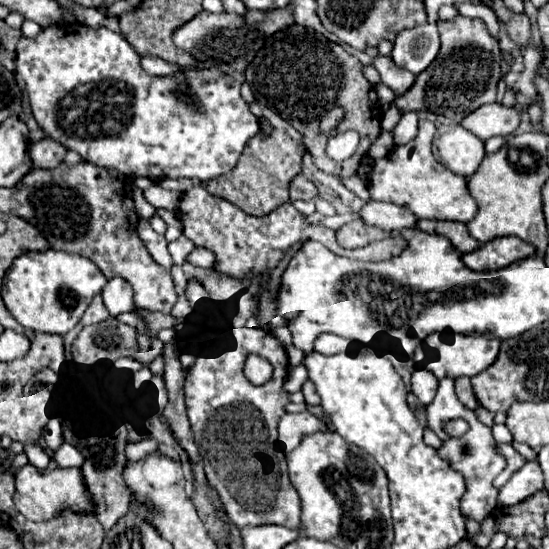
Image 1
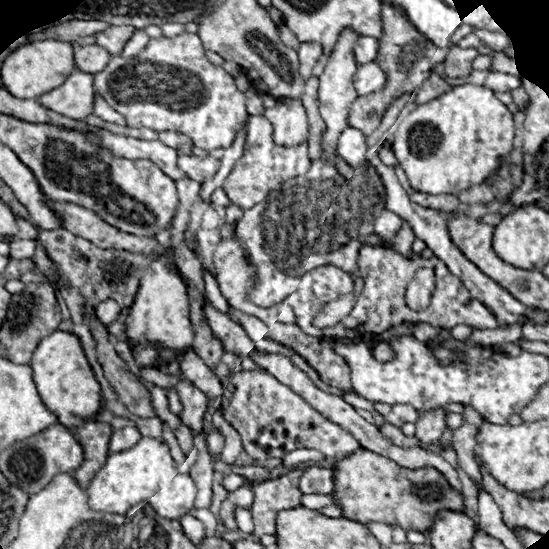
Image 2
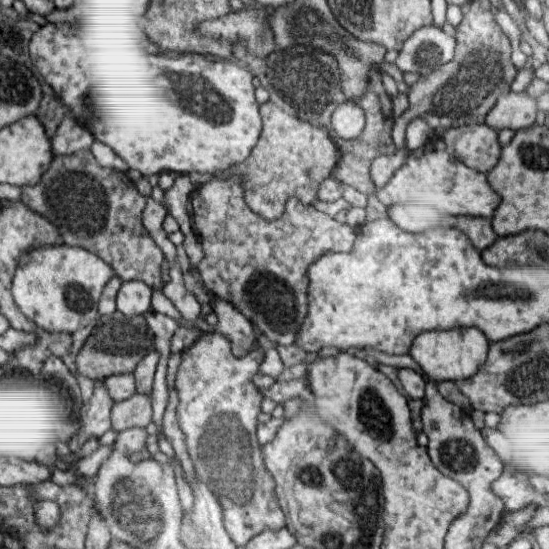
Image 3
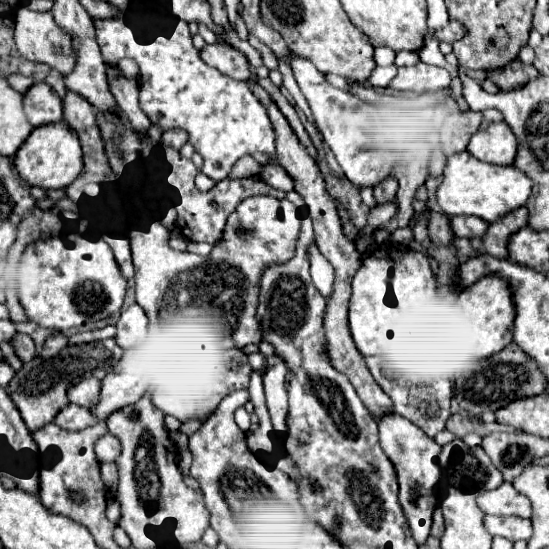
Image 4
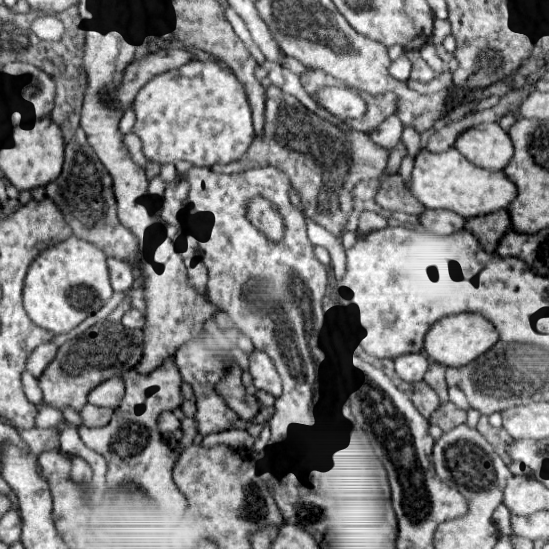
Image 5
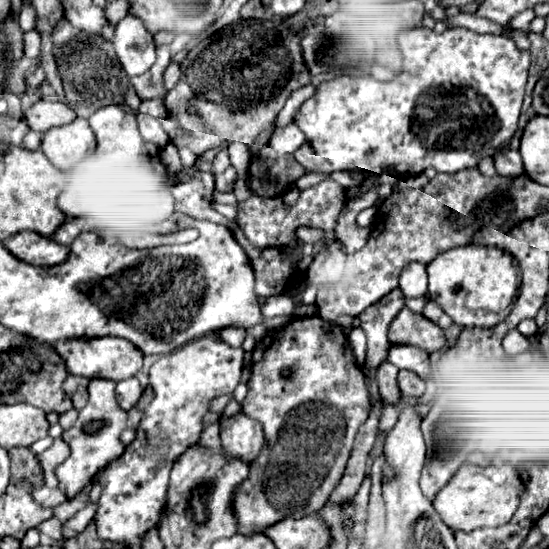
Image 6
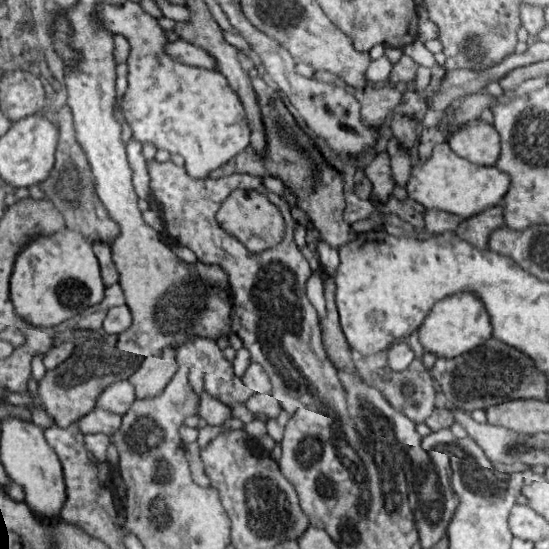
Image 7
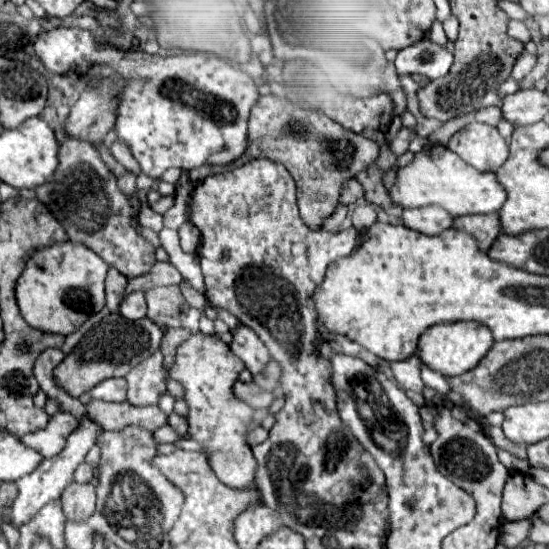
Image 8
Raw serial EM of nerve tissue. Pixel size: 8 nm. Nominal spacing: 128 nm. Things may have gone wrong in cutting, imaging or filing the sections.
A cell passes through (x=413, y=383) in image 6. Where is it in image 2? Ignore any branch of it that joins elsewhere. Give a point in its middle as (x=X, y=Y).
(x=369, y=77)

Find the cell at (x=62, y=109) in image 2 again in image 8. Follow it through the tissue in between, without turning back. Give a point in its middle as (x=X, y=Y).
(x=277, y=547)

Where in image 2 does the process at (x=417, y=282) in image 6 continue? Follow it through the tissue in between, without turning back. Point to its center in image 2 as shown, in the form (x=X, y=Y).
(x=350, y=146)

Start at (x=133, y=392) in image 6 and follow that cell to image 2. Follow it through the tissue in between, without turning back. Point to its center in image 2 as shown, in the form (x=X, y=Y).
(x=107, y=310)

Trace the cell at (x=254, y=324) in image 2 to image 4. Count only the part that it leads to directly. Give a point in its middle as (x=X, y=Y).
(x=323, y=274)

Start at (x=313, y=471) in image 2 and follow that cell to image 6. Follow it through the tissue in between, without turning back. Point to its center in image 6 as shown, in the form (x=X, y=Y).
(x=133, y=47)

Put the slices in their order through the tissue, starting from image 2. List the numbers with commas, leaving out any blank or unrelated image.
2, 4, 7, 5, 8, 3, 1, 6

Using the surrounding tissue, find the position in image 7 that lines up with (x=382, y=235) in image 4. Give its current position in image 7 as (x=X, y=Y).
(x=368, y=232)

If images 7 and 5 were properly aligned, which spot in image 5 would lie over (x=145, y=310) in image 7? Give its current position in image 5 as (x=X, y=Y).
(x=159, y=313)

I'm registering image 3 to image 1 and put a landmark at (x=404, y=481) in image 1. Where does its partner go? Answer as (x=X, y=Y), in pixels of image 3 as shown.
(x=392, y=485)

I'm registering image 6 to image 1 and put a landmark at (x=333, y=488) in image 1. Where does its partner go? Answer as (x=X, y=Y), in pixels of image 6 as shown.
(x=215, y=489)

